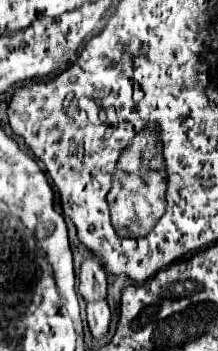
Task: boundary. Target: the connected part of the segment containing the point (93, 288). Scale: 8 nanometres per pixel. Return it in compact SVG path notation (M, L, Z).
M97 256L85 258L79 272L79 292L85 300L99 300L107 294L107 276Z

